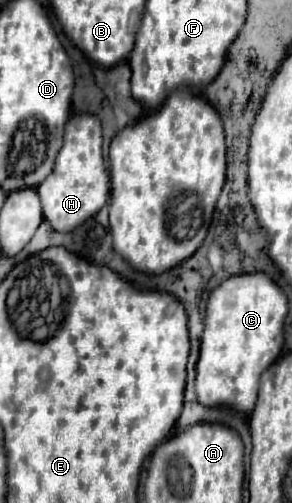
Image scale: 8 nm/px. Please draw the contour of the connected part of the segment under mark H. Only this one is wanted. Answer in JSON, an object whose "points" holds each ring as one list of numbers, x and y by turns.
{"points":[[73,115,65,125,63,147,57,155,53,173,37,187,41,197,43,217,55,231,69,233,83,225,89,217,97,215,109,199,109,175,101,153,101,123,95,115]]}

